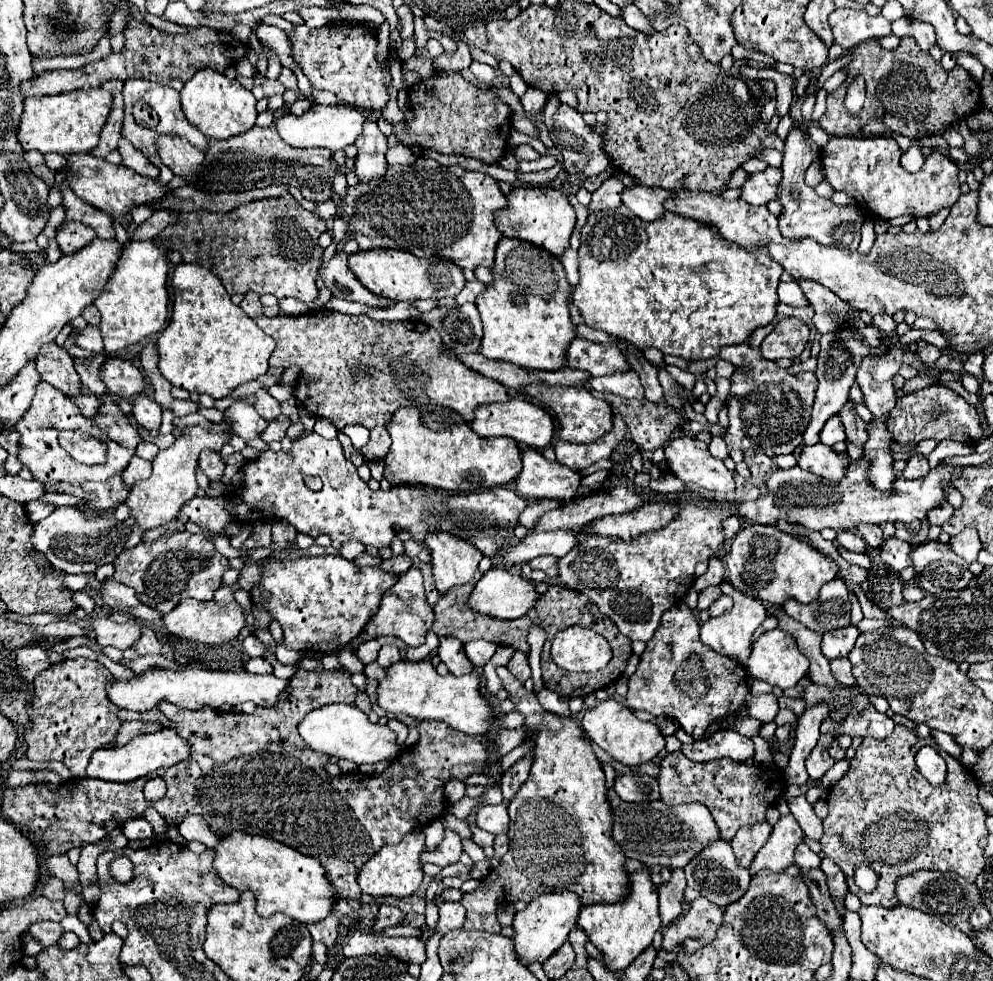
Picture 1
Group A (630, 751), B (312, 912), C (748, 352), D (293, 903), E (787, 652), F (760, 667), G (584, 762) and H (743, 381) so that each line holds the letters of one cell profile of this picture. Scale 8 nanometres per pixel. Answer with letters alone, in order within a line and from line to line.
A
B D
C H
E F
G

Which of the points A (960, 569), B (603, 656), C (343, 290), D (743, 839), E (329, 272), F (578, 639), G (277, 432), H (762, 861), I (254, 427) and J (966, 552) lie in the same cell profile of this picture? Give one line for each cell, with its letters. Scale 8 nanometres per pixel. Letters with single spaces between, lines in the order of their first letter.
A
B F
C E
D
G
H
I
J

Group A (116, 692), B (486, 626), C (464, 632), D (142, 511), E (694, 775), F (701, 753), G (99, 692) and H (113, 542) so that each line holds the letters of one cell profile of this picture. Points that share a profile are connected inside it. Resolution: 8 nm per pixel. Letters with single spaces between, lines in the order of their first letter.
A
B C
D
E
F
G
H

